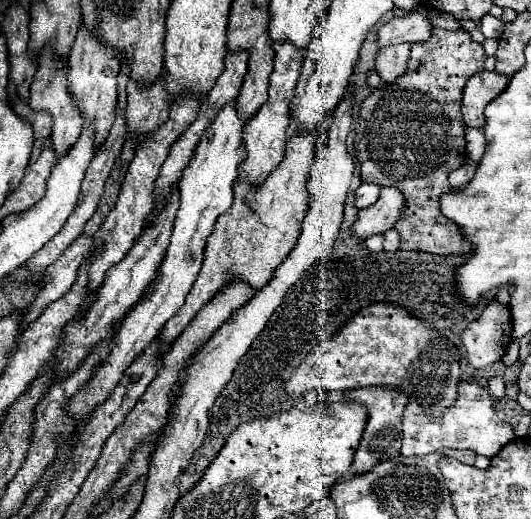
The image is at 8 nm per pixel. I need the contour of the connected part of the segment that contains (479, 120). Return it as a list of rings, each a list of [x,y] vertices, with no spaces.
[[[479,72],[473,78],[469,78],[465,92],[463,92],[463,118],[467,126],[483,128],[485,126],[485,106],[495,100],[509,84],[509,78],[497,72]]]

